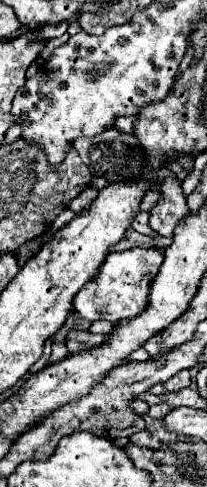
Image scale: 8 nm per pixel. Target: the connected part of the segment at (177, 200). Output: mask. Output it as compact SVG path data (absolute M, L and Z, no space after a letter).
M171 175L165 177L161 183L163 197L159 203L149 211L149 225L151 229L159 231L163 237L173 237L173 231L183 219L189 215L189 207L185 203L185 193L181 189L181 181Z

